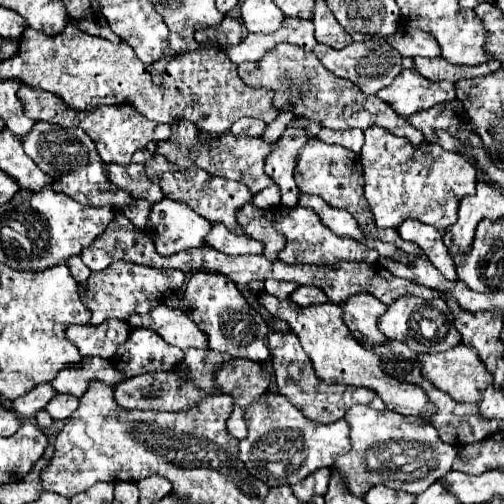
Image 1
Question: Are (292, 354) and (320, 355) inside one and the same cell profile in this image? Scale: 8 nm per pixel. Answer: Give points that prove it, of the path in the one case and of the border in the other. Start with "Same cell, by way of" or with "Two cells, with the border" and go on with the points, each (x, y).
Two cells, with the border (289, 331), (298, 337), (304, 352), (312, 361), (313, 369), (318, 378), (329, 383), (364, 387), (374, 390), (377, 395)

